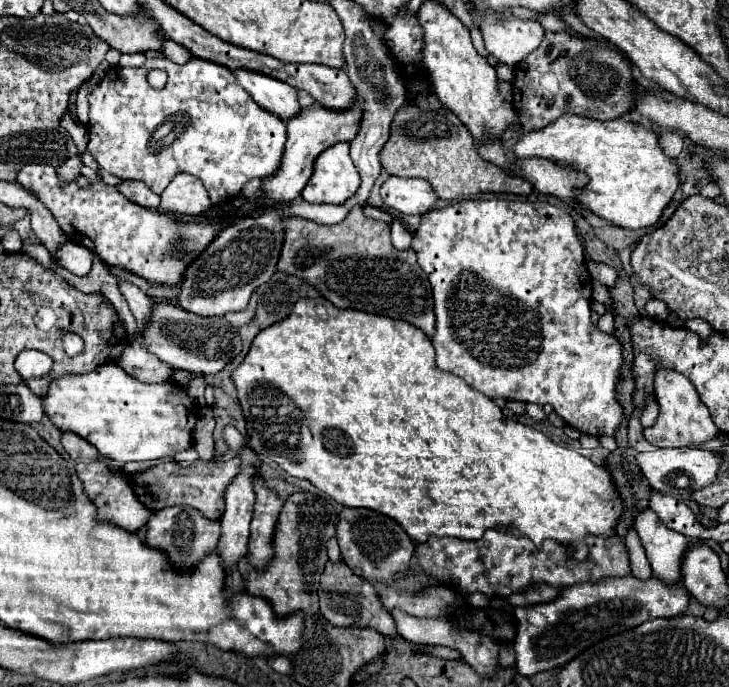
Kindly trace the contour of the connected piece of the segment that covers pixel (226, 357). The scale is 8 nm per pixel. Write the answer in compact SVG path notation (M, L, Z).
M158 302L152 312L152 322L140 342L148 352L158 356L158 360L178 370L188 370L202 376L216 374L242 350L238 330L230 326L224 318L202 318L166 302Z

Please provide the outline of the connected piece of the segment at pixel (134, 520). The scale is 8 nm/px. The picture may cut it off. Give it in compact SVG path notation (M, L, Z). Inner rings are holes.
M96 460L90 464L76 464L74 470L76 470L78 478L82 480L82 486L86 488L86 496L98 508L98 522L110 522L110 524L114 524L130 534L136 534L146 526L152 512L146 510L146 506L142 506L138 502L128 480L120 478L120 474L112 474L104 460Z

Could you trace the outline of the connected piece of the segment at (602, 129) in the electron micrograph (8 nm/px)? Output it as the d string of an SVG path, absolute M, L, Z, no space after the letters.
M562 116L542 130L524 134L514 144L512 154L518 154L518 158L538 156L558 166L586 172L590 182L578 196L582 206L614 226L628 230L654 226L680 186L678 168L662 152L658 134L624 118L600 122L584 116Z

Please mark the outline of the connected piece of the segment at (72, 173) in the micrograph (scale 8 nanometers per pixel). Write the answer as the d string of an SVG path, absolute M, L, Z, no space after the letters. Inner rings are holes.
M80 156L70 158L68 162L64 162L62 166L58 166L58 168L56 168L58 180L60 180L62 184L68 184L68 182L76 180L76 176L80 174L80 168L82 168L82 160L80 160Z

